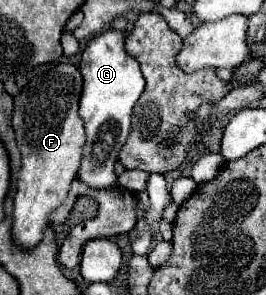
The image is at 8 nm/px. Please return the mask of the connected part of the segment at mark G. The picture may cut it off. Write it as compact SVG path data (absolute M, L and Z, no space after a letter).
M102 32L94 36L80 58L80 74L84 78L84 90L80 98L80 118L86 124L86 144L82 162L78 168L78 180L90 188L114 188L118 186L116 178L116 160L118 150L122 150L128 132L130 132L130 118L132 108L142 96L144 90L144 76L140 72L138 62L130 58L124 50L124 32Z

